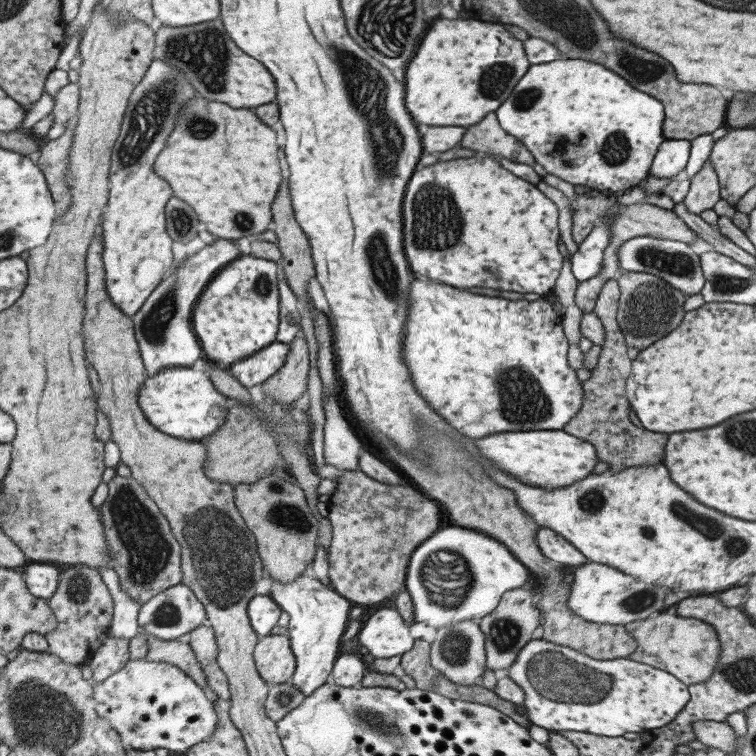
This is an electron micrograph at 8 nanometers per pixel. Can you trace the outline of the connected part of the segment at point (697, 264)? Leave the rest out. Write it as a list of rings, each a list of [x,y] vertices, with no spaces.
[[[652,236],[629,238],[619,246],[619,265],[621,272],[648,273],[669,282],[685,295],[698,294],[705,285],[705,275],[701,269],[701,260],[689,244],[676,240],[664,240]]]

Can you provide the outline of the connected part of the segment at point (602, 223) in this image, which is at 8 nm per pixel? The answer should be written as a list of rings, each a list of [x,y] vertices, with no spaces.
[[[601,217],[591,233],[579,244],[571,256],[571,270],[578,282],[590,280],[599,274],[604,249],[610,244],[611,230],[608,217]]]

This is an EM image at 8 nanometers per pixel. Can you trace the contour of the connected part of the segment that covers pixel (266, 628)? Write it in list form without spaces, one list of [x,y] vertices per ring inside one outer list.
[[[254,595],[248,603],[247,613],[254,632],[260,636],[270,635],[270,630],[282,616],[281,608],[270,595]]]

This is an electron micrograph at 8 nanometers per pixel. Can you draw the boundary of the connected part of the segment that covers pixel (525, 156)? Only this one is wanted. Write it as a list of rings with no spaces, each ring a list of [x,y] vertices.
[[[495,112],[488,113],[478,124],[467,127],[462,147],[475,150],[478,155],[495,154],[527,166],[533,167],[536,163],[522,142],[500,126]]]

